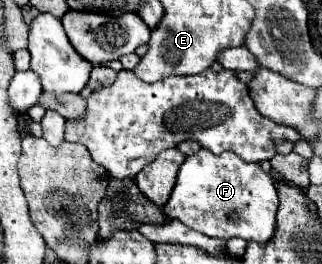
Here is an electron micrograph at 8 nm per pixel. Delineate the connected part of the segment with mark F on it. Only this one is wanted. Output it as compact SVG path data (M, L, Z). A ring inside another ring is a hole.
M202 148L180 166L176 186L162 210L170 220L180 220L188 228L212 238L242 238L246 242L268 244L276 234L278 190L272 176L260 164L246 162L232 152L216 156Z

